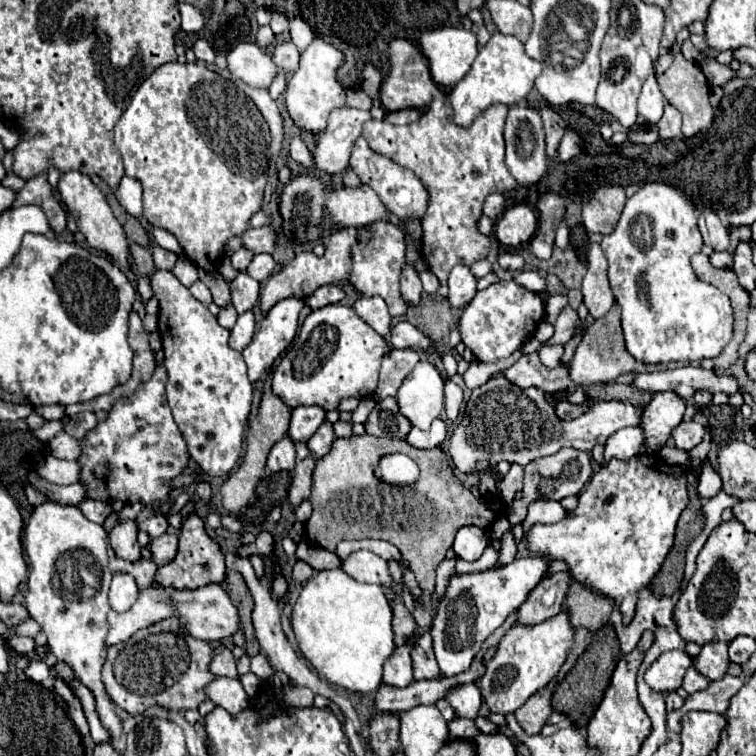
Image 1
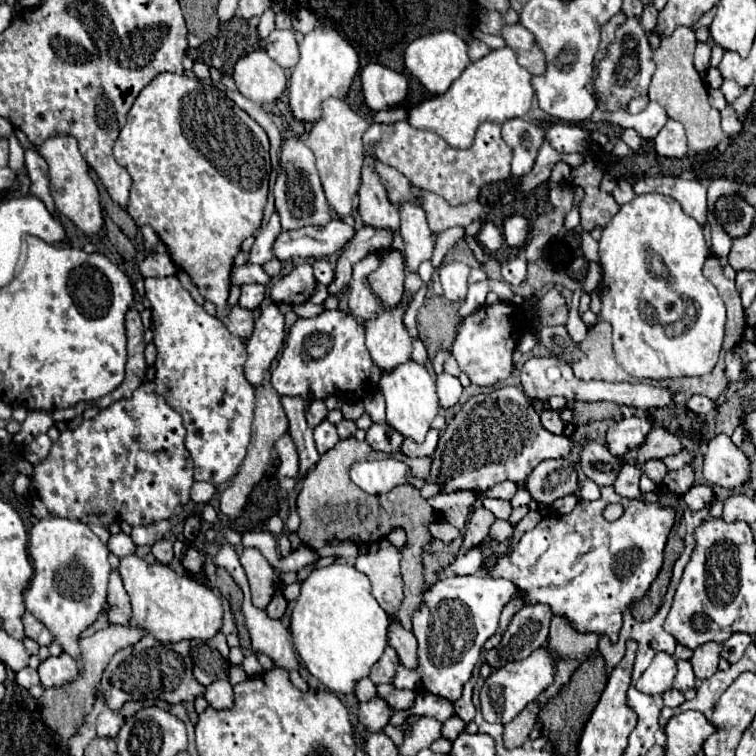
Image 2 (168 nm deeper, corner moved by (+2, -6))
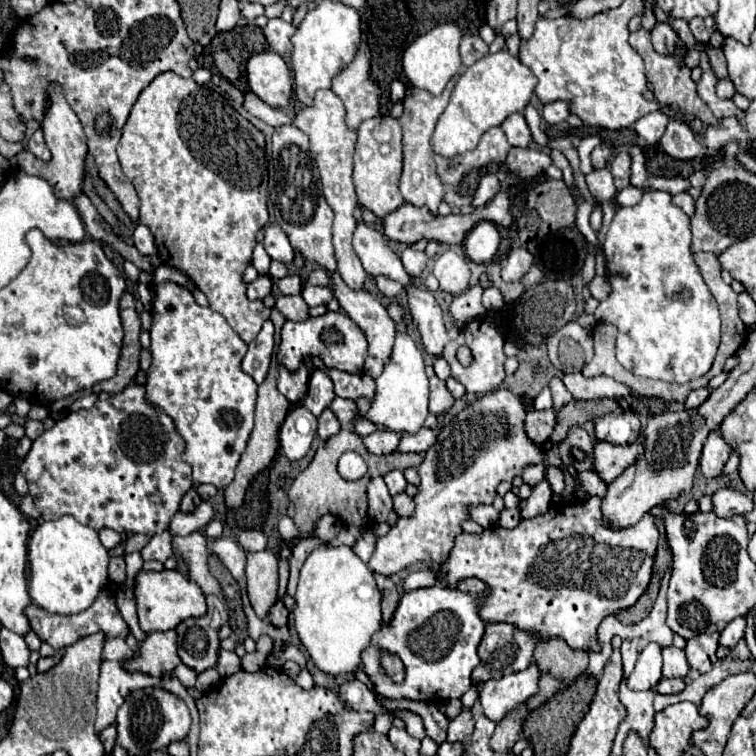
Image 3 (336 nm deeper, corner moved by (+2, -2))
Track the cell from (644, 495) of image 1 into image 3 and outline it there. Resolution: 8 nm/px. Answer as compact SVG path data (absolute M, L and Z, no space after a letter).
M589 497L583 501L583 505L579 505L579 509L573 509L569 511L569 503L563 503L563 505L557 505L553 503L549 507L547 513L543 515L537 515L533 519L523 519L515 529L503 529L503 527L489 527L481 533L475 533L475 535L469 535L469 533L461 533L455 541L455 547L449 555L449 559L441 565L441 577L447 585L455 585L457 581L461 579L467 579L467 577L479 577L481 581L485 581L489 587L491 587L491 595L485 599L485 605L481 609L481 617L487 621L487 623L499 623L499 621L507 621L507 623L513 623L517 625L519 629L523 631L533 631L537 633L541 639L549 639L549 637L563 637L567 641L569 647L573 649L595 649L601 647L597 643L597 627L601 625L601 621L619 611L619 609L627 609L631 607L641 595L643 591L647 589L649 581L651 581L651 573L653 573L653 557L655 557L655 551L657 551L657 543L659 543L659 529L655 525L655 517L651 513L645 513L641 517L639 523L635 523L633 527L623 527L621 531L617 531L615 527L605 527L603 523L603 515L601 515L601 497Z

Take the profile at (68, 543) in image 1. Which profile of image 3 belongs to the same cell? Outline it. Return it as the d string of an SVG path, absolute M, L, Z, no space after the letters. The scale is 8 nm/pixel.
M73 515L45 521L29 539L29 597L37 607L57 615L87 611L97 599L101 587L107 583L107 565L109 551L101 545L95 529L77 523Z

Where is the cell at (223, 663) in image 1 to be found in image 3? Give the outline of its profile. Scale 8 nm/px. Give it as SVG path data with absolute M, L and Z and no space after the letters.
M207 595L209 611L205 617L191 617L177 625L179 635L179 657L197 675L217 667L219 659L219 625L213 621L215 615L227 613L227 607L215 595Z

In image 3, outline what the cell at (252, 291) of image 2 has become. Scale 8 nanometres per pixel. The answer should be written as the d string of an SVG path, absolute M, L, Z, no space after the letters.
M265 275L265 277L259 277L259 279L255 279L253 283L247 285L247 297L249 297L251 301L263 299L265 295L271 293L271 287L273 287L273 283L271 283L271 279L269 279L267 275Z

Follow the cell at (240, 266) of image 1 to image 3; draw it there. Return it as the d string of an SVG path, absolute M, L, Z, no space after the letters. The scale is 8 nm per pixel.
M277 223L269 225L265 229L263 247L265 247L265 251L271 259L277 259L281 263L291 263L293 261L293 247L291 247L287 235L281 231L281 227L277 227Z

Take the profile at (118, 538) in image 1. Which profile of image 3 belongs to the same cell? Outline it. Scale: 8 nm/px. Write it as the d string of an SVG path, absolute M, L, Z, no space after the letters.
M141 569L135 577L135 603L137 603L137 617L139 625L145 633L151 631L171 631L175 629L181 621L189 617L201 617L207 611L205 603L205 593L201 587L193 581L189 581L183 573L177 569L163 569L163 571L145 571Z

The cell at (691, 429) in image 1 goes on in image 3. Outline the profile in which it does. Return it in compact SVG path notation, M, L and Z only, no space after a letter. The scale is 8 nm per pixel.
M639 435L635 443L625 445L625 447L597 441L595 471L601 475L601 479L611 483L613 479L617 479L617 475L621 475L621 471L625 471L625 467L631 467L633 463L637 463L637 459L641 457L641 451L645 451L643 441L645 441L643 435Z

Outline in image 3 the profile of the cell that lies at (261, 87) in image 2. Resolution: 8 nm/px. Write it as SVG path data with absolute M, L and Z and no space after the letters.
M263 51L247 61L249 89L271 107L287 107L291 99L291 73L281 55Z

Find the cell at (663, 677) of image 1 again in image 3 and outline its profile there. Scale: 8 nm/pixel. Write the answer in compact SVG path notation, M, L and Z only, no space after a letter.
M649 643L641 653L633 673L627 677L627 687L633 691L653 689L661 681L661 647L657 643Z

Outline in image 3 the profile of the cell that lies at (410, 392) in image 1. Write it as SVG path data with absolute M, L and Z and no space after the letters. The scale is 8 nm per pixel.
M397 333L389 365L375 379L375 383L377 383L375 401L367 413L367 419L383 425L395 433L415 435L423 427L423 423L429 415L429 379L425 375L423 355L407 333Z

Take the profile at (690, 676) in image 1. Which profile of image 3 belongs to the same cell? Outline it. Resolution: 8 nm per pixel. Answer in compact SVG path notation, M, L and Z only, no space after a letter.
M665 647L663 649L663 677L687 677L689 663L685 659L685 651L677 647Z

